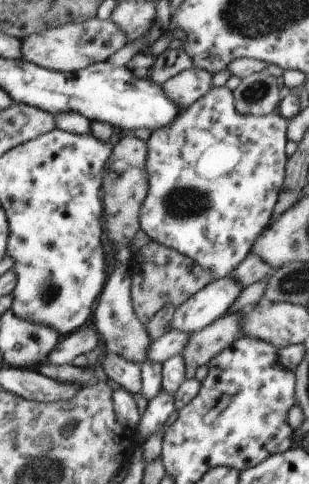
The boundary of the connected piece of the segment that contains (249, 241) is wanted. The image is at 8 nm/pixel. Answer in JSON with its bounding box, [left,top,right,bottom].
[140,86,288,280]

